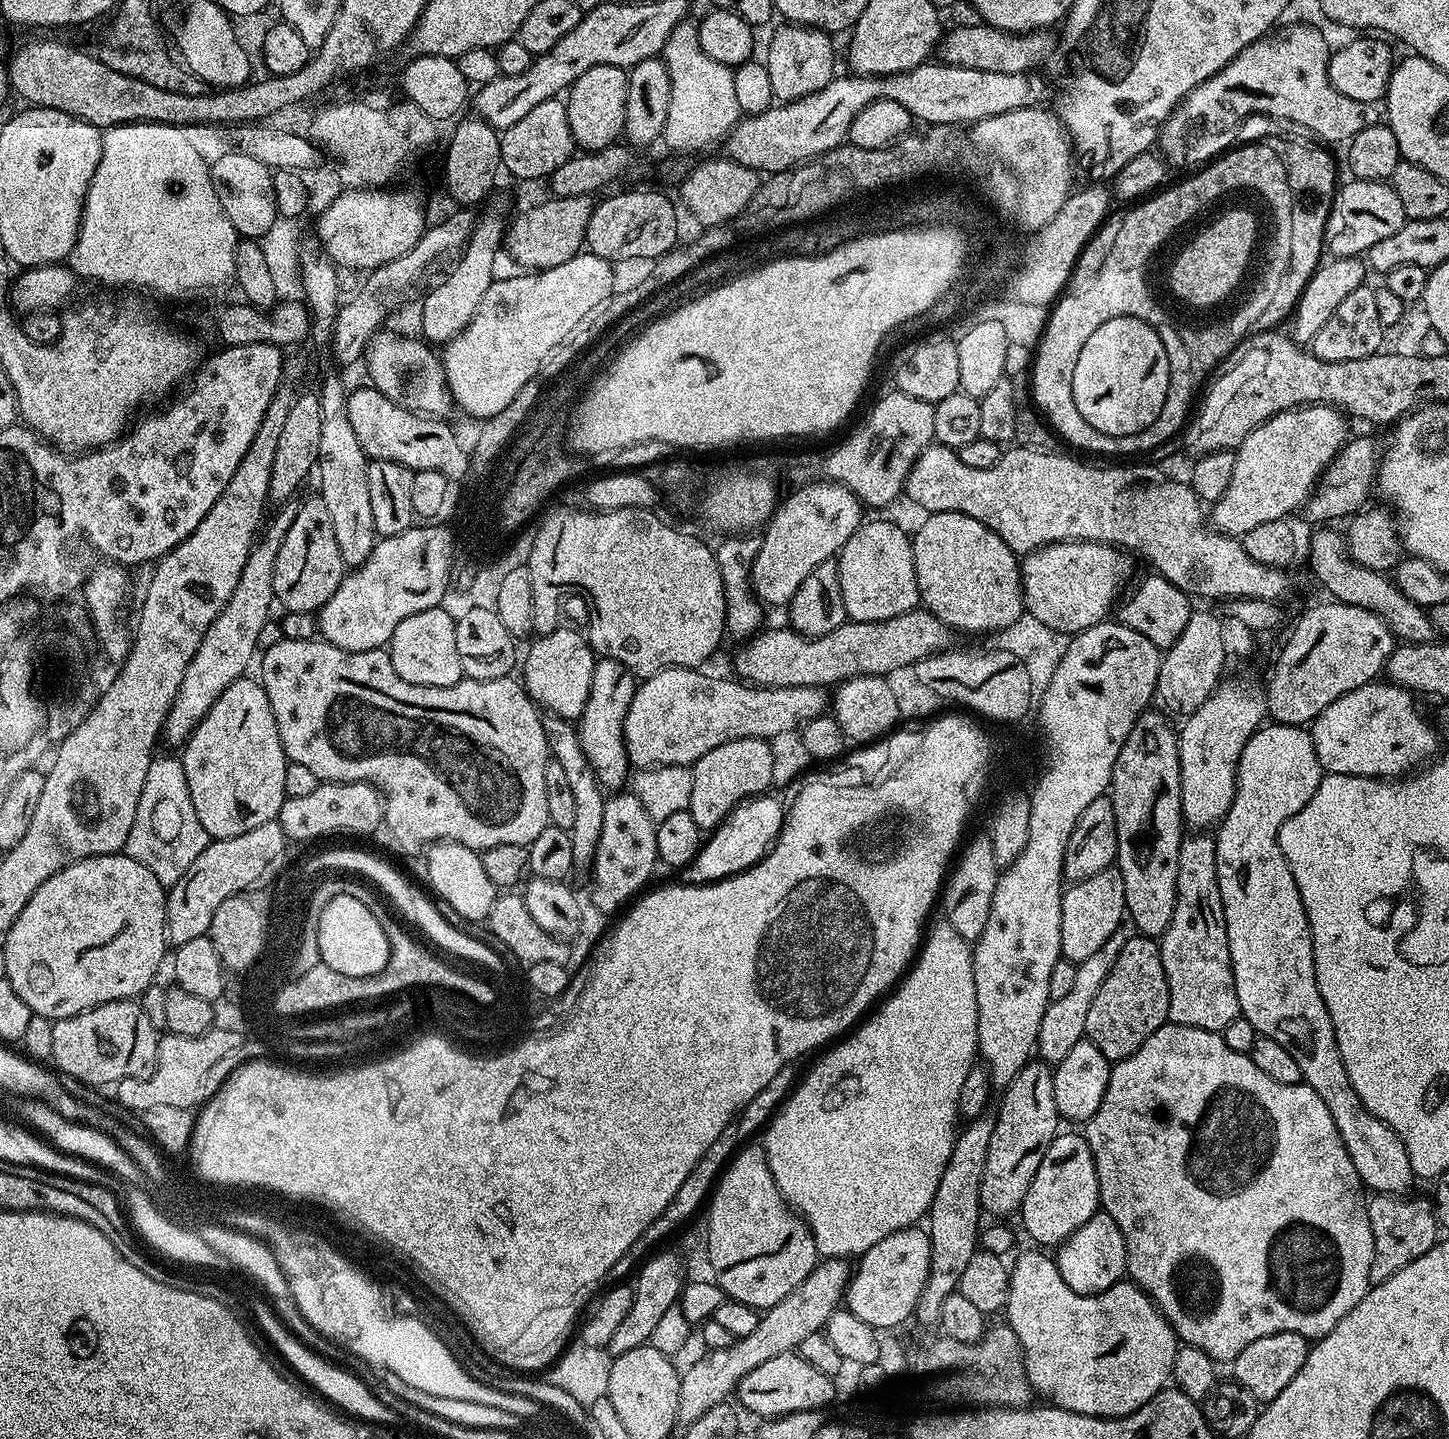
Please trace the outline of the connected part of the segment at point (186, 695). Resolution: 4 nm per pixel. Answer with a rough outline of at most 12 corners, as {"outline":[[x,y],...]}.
{"outline":[[282,505],[188,663],[162,727],[187,741],[247,673],[276,600]]}

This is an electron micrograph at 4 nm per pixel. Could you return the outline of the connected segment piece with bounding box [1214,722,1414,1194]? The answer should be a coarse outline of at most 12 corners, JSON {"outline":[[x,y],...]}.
{"outline":[[1265,723],[1214,832],[1240,1015],[1290,1050],[1365,1185],[1406,1146],[1367,1112],[1276,841],[1314,798],[1311,731]]}

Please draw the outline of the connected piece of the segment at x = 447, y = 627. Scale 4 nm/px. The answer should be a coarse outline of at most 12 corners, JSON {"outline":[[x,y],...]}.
{"outline":[[447,607],[410,614],[390,641],[394,670],[418,686],[465,679]]}

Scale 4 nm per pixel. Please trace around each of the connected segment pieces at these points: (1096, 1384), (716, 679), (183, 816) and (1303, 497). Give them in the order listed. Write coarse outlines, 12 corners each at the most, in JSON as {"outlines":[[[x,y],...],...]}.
{"outlines":[[[1011,1261],[1006,1322],[1057,1408],[1125,1416],[1182,1344],[1136,1283]],[[667,668],[624,723],[633,769],[691,766],[825,715],[820,686]],[[157,755],[123,851],[171,886],[206,850],[183,759]],[[1331,404],[1288,408],[1235,449],[1210,524],[1242,538],[1303,509],[1349,439]]]}

